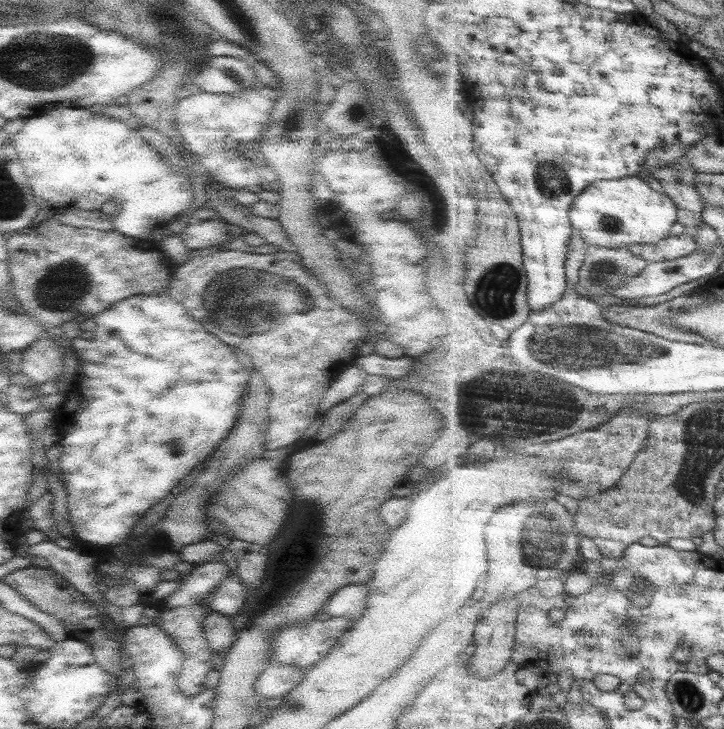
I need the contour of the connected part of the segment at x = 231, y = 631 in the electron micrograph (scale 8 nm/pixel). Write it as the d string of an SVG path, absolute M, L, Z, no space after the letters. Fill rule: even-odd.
M211 610L204 619L203 629L206 633L209 647L214 654L226 655L237 639L233 620L215 610Z

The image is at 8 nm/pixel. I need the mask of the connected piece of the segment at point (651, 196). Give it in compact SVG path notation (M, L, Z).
M634 175L620 180L598 181L582 193L574 201L571 210L573 232L579 232L589 245L604 248L624 248L631 244L658 244L671 236L672 228L679 222L677 202L666 192L658 192L640 175Z

